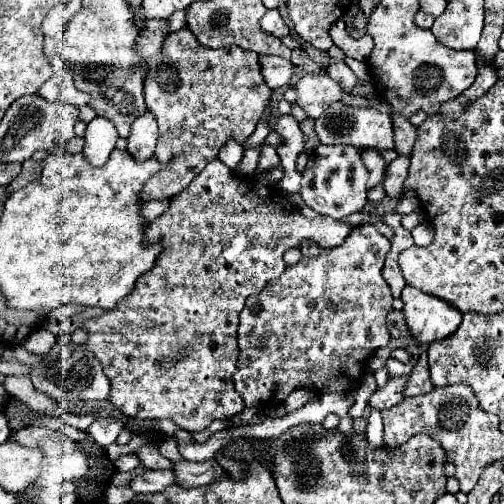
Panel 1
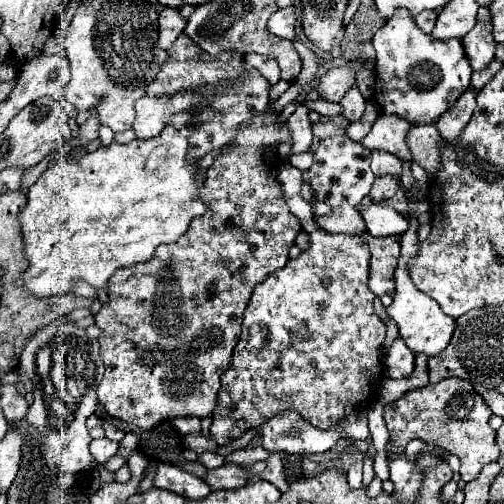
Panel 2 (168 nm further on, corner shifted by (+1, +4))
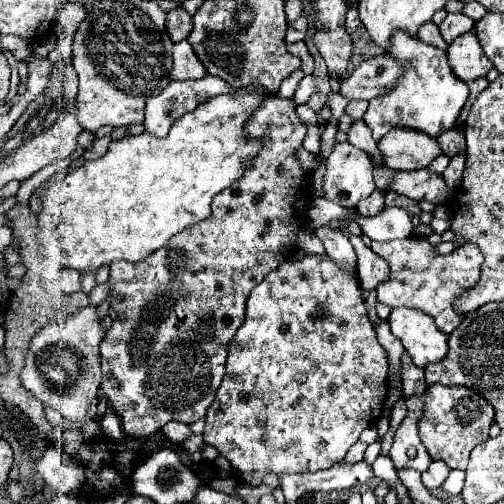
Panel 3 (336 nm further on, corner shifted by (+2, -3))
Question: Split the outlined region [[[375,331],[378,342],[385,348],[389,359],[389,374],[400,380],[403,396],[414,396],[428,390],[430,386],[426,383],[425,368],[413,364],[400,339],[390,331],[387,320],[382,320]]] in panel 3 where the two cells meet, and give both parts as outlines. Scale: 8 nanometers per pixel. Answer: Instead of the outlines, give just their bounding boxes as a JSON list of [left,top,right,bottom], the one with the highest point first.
[[375,320,405,379],[400,352,429,397]]

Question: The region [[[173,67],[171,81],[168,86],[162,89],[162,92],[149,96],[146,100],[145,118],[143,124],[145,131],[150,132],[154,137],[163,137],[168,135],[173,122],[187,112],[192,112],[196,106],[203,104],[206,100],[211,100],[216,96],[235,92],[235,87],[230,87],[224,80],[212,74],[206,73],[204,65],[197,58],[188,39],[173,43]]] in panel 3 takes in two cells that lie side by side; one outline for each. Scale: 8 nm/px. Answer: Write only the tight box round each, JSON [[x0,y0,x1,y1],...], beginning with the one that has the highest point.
[[171,39,206,80],[143,73,235,137]]

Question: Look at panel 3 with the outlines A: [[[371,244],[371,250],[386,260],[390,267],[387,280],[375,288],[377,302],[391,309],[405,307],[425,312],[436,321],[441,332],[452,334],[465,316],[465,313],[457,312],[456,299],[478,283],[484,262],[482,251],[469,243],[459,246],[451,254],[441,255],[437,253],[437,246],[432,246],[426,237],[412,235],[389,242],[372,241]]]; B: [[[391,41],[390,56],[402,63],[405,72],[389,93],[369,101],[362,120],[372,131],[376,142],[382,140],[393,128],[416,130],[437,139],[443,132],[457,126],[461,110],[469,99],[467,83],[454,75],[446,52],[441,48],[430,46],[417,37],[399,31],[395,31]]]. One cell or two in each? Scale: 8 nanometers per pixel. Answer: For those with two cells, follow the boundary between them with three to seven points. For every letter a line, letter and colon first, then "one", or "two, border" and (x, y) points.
A: one
B: one

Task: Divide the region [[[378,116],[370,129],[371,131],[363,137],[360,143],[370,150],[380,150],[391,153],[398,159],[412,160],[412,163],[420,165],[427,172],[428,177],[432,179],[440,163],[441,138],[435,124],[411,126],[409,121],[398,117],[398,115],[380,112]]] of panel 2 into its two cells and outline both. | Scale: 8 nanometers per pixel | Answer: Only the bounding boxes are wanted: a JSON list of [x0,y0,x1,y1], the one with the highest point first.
[[360,112,412,160],[406,125,440,179]]

